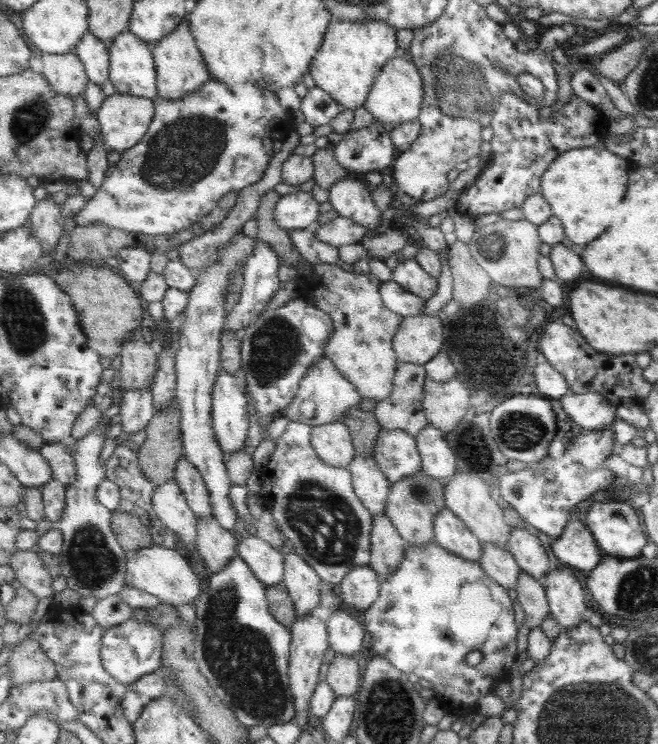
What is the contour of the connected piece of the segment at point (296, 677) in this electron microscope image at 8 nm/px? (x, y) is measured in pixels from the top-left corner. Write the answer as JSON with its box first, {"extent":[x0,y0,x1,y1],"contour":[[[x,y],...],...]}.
{"extent":[289,613,330,712],"contour":[[[312,613],[305,617],[297,617],[297,621],[291,627],[292,650],[290,658],[289,676],[292,685],[292,693],[295,695],[296,712],[310,712],[310,704],[313,693],[320,684],[319,670],[326,662],[327,650],[330,640],[326,618],[323,613]]]}

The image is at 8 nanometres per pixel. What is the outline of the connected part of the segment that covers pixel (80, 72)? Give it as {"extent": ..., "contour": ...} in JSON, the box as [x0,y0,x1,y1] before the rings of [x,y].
{"extent":[41,52,90,97],"contour":[[[44,52],[41,60],[42,73],[59,94],[77,97],[88,88],[90,78],[84,62],[74,52],[67,54]]]}

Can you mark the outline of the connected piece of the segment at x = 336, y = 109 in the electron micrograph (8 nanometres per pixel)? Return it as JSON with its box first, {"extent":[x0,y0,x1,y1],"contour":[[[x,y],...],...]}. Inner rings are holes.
{"extent":[301,86,344,127],"contour":[[[317,86],[309,89],[307,96],[302,98],[301,111],[306,122],[313,127],[330,124],[344,111],[344,107],[334,96]]]}

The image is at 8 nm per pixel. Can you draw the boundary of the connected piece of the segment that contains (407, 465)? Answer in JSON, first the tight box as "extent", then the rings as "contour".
{"extent":[373,430,422,484],"contour":[[[383,430],[373,456],[392,484],[422,470],[422,458],[416,438],[404,430]]]}

